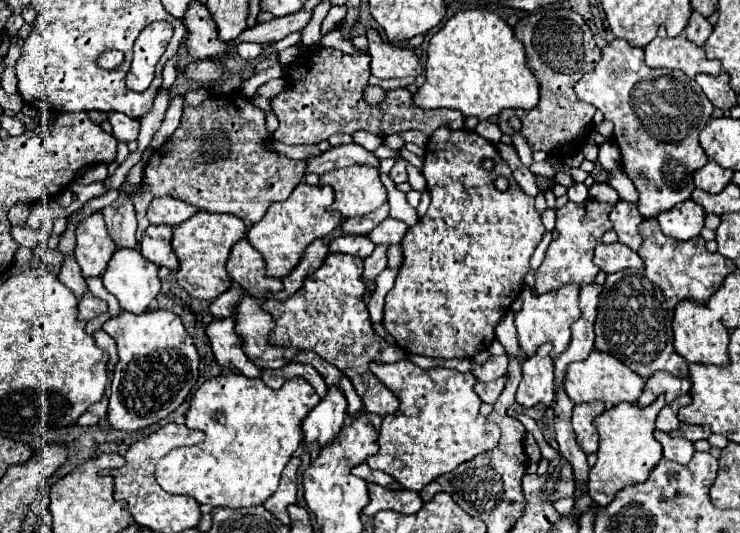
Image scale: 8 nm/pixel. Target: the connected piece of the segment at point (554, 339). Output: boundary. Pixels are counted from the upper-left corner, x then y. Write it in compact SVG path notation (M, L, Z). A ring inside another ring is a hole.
M562 285L556 291L544 293L544 295L532 295L530 287L526 287L520 293L520 299L524 301L524 307L520 313L516 313L516 329L518 329L518 341L520 347L526 351L526 355L534 355L542 343L554 343L552 357L564 353L570 343L570 327L576 319L580 319L580 307L578 307L578 293L580 287L576 285Z

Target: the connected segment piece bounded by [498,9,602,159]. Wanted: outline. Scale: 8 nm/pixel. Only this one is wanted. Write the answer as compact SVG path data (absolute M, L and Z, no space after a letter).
M550 11L548 13L530 13L514 27L514 35L524 43L528 67L536 75L540 83L540 103L532 111L524 109L504 109L500 117L500 129L506 131L510 117L518 117L522 121L520 133L528 139L532 151L544 151L552 157L564 159L576 151L580 151L584 139L592 133L592 117L596 107L584 103L576 97L574 85L582 79L586 71L592 71L600 61L602 53L594 43L590 27L584 19L574 11Z

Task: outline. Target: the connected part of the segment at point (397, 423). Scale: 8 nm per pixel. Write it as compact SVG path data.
M406 359L392 365L372 363L370 371L400 399L400 409L384 417L378 437L380 449L376 455L368 457L366 463L372 469L388 473L404 489L422 491L422 487L436 477L496 447L500 427L480 415L478 409L482 401L472 389L476 383L472 373L442 367L420 369Z

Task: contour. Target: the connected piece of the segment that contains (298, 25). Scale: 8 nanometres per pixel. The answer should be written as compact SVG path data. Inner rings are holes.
M302 9L298 13L286 15L286 17L278 17L278 19L272 19L268 23L260 23L256 27L246 29L230 45L236 47L236 43L240 43L240 41L254 41L254 43L274 43L274 41L280 41L286 35L294 33L294 31L302 31L308 25L310 17L312 17L312 11L304 11Z

